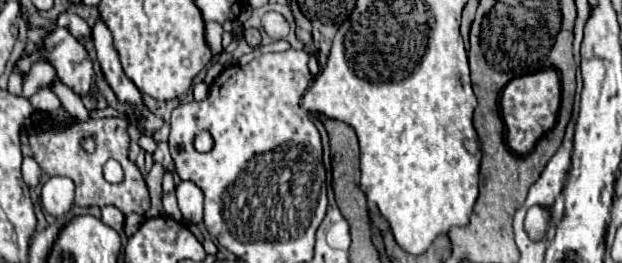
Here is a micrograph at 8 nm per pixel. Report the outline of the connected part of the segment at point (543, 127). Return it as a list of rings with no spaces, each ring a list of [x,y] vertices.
[[[546,69],[546,71],[538,71],[532,75],[512,79],[502,91],[500,107],[502,107],[502,119],[506,125],[506,139],[508,139],[510,149],[518,155],[530,153],[532,147],[536,145],[536,141],[544,133],[548,133],[556,123],[556,115],[558,115],[558,107],[560,107],[558,73],[554,69]]]

